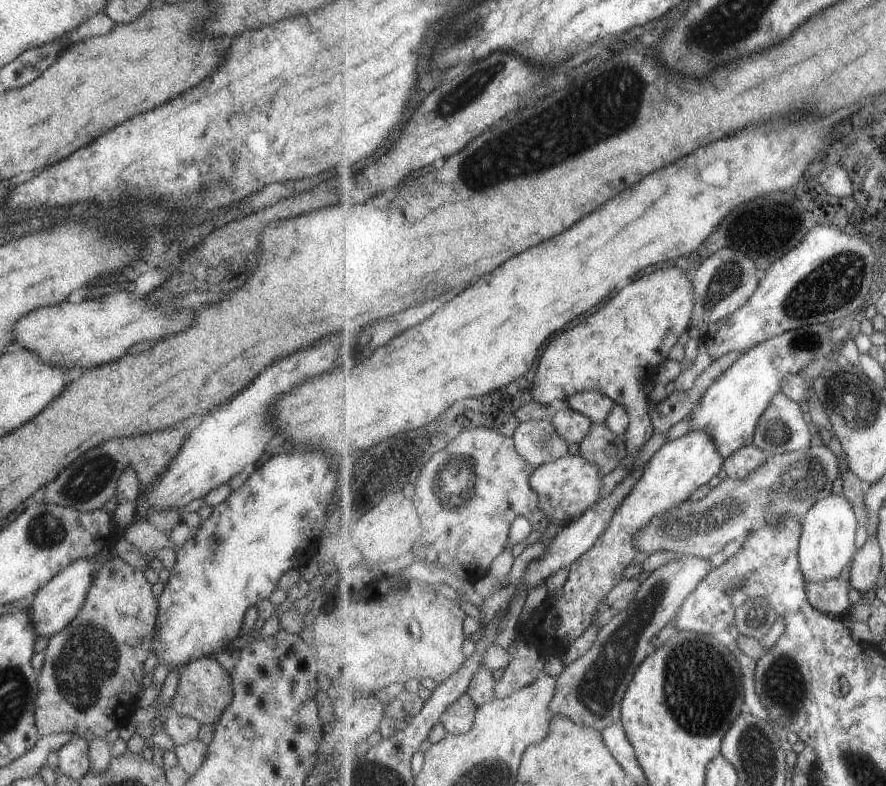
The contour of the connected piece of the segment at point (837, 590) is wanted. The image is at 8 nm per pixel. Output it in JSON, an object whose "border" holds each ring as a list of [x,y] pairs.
{"border":[[[827,578],[827,580],[819,580],[819,582],[807,580],[805,592],[815,609],[845,618],[852,608],[851,600],[849,600],[851,586],[849,581],[835,578]]]}

